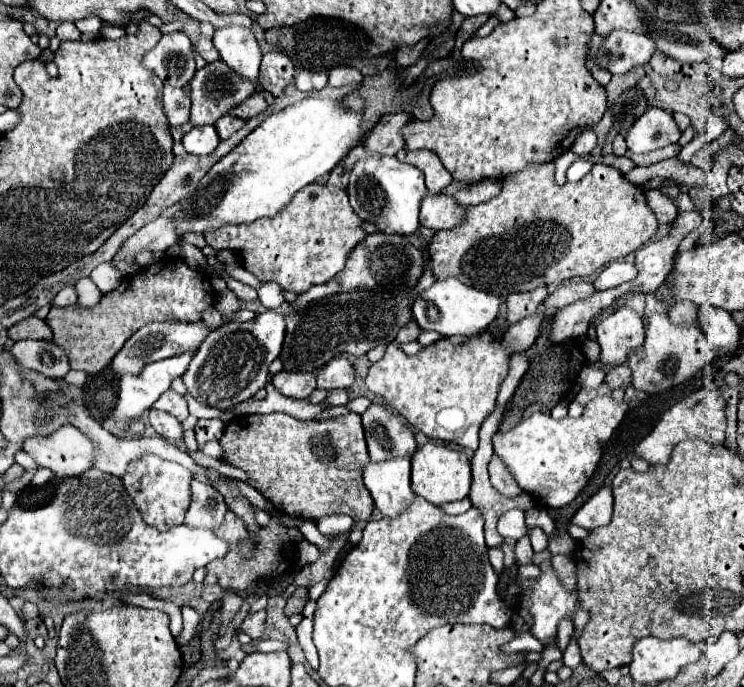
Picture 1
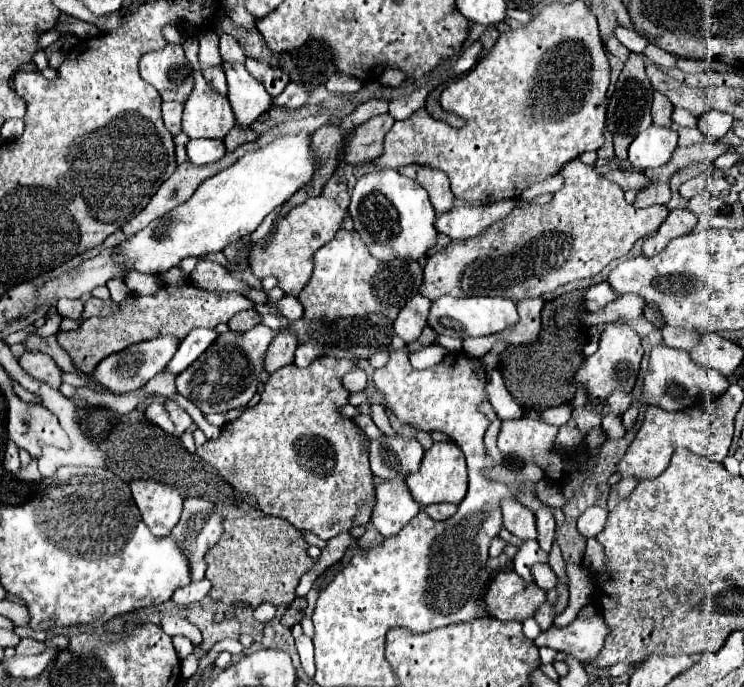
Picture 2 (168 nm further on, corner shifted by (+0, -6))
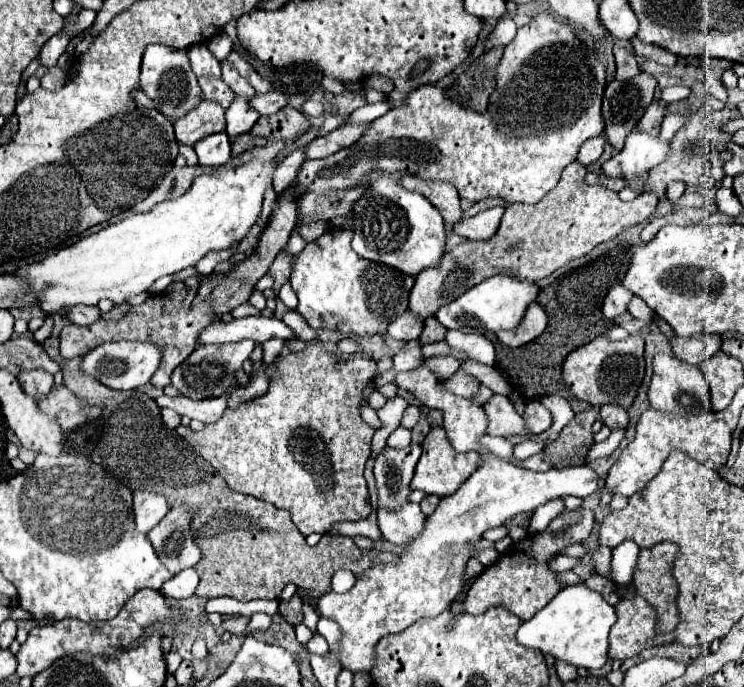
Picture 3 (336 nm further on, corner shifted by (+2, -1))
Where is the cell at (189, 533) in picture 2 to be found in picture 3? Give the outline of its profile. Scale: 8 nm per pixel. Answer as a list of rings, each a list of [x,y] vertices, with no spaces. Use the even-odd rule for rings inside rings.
[[[171,509],[149,533],[157,557],[175,575],[187,567],[195,567],[201,559],[199,547],[193,543],[189,529],[189,513],[185,509]]]

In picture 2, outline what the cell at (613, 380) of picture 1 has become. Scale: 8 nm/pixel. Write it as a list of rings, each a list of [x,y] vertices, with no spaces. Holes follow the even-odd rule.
[[[613,390],[613,394],[607,398],[609,408],[619,416],[631,406],[631,402],[633,402],[633,394],[631,392],[623,392],[623,390]]]

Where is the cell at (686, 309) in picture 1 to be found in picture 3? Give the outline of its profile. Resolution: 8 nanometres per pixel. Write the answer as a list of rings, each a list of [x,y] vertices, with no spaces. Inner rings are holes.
[[[693,335],[693,337],[673,337],[671,347],[677,359],[687,361],[689,365],[701,367],[701,361],[707,361],[713,353],[721,349],[721,339],[717,335]]]

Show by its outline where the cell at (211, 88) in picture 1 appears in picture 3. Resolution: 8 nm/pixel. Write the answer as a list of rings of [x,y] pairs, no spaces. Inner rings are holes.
[[[203,99],[201,105],[197,105],[191,113],[173,123],[177,141],[191,147],[203,137],[223,131],[223,125],[225,125],[225,109],[219,103],[207,99]]]

